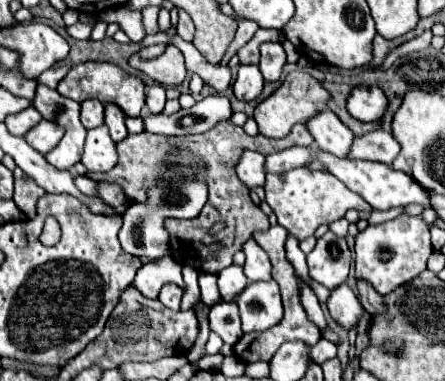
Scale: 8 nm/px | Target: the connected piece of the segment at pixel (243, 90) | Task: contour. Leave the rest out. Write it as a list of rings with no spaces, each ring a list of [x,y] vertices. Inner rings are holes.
[[[241,65],[233,81],[233,91],[237,99],[253,101],[263,91],[263,85],[265,85],[265,79],[261,77],[261,71],[257,65]]]

